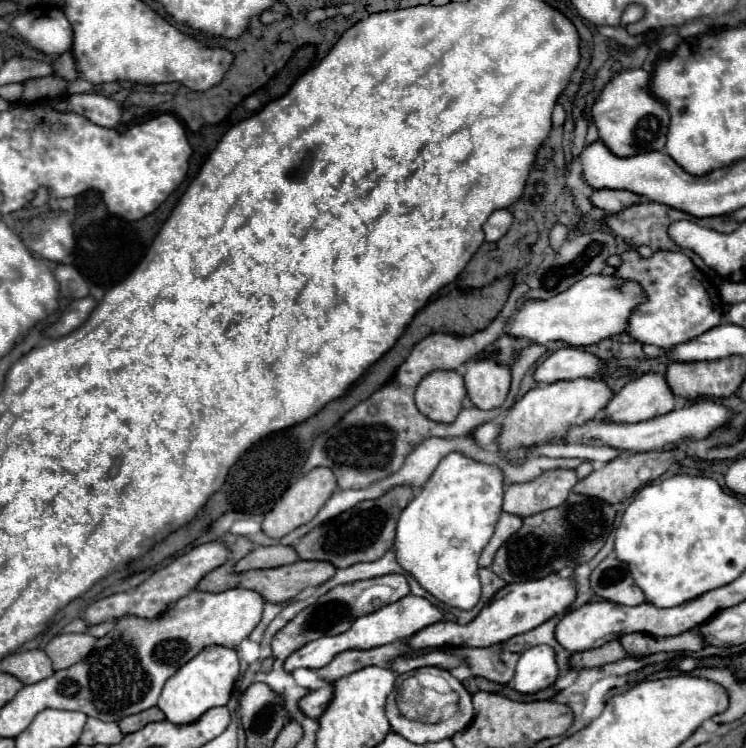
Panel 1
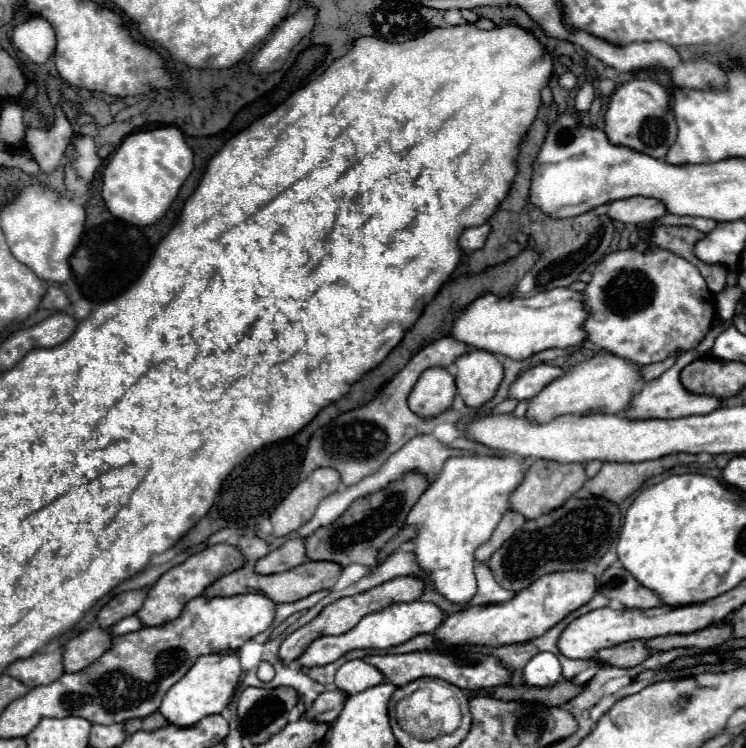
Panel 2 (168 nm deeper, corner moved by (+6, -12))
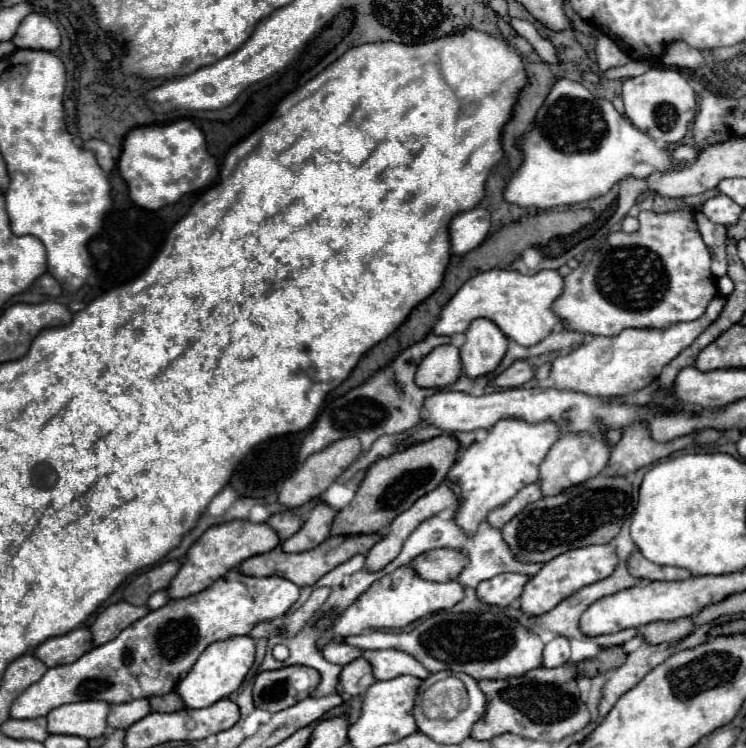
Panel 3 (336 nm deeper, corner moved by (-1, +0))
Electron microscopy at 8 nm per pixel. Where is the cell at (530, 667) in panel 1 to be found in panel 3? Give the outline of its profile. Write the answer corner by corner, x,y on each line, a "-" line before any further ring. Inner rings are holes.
554,638
544,646
544,668
558,668
570,660
570,642
566,638

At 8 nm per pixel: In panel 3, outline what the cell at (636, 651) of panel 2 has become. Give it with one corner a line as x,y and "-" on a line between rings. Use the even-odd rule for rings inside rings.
680,618
674,622
652,622
646,626
640,626
638,636
644,638
648,644
662,644
672,640
682,640
692,630
692,618

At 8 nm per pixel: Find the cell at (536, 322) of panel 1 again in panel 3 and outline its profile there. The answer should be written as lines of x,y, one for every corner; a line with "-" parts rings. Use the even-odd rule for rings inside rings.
488,270
470,278
444,306
440,320
434,326
434,334
454,336
466,332
470,322
476,318
492,320
504,336
516,340
518,344
532,346
544,340
548,332
560,328
560,316
552,312
552,300
564,292
564,278
556,270
540,270
536,276
524,276
512,270

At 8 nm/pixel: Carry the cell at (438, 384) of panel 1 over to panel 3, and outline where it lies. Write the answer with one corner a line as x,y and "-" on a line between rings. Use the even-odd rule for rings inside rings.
452,344
434,348
418,366
416,384
420,388
444,388
462,376
458,348

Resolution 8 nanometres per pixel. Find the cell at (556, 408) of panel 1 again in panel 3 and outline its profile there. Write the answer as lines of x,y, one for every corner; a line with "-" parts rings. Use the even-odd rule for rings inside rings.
716,296
702,318
694,322
672,324
666,330
626,328
624,332
612,338
596,336
590,344
582,344
570,354
558,356
552,362
552,370
550,370
550,378
554,380
552,388
584,392
584,394
602,396
602,398
620,398
620,396
636,394
654,378
658,378
664,364
676,358
684,348
688,348
696,340
696,336
700,336
718,318
724,302
726,302
724,296

